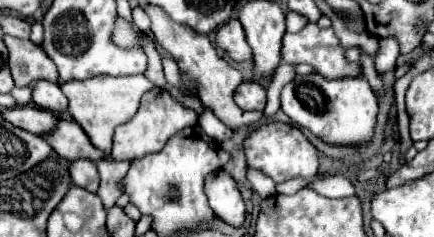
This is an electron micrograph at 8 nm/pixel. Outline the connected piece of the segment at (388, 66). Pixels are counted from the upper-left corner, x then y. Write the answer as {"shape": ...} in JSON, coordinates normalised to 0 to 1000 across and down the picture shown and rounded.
{"shape":[[[896,152],[896,160],[878,160],[873,169],[873,236],[864,245],[864,287],[869,304],[896,304],[896,295],[910,295],[910,262],[919,245],[919,169]]]}

